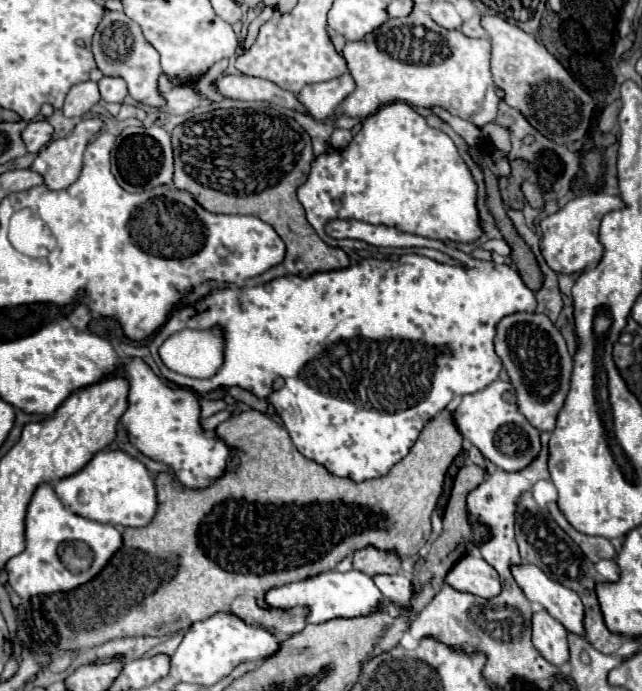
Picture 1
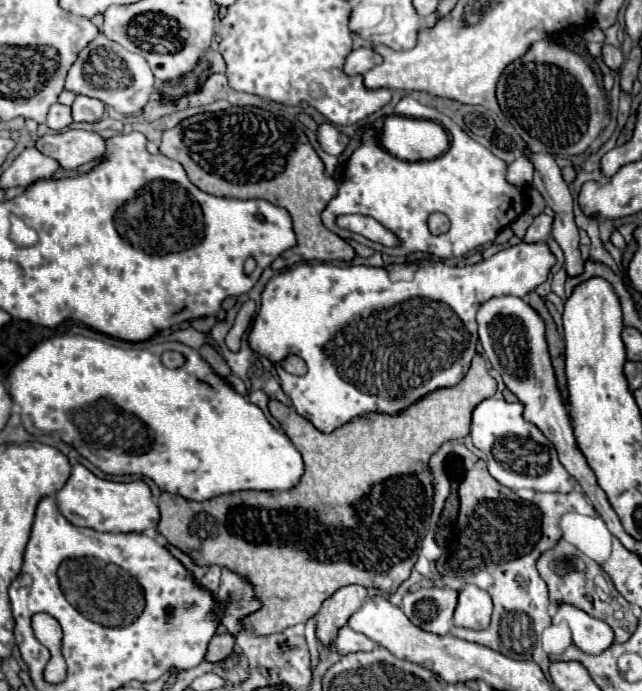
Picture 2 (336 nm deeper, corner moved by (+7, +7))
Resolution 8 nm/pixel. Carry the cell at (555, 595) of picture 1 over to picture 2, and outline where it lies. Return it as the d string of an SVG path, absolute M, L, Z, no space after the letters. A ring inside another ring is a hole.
M559 602L555 616L551 618L553 624L565 620L573 634L573 644L579 646L583 652L601 654L605 648L613 644L613 630L603 620L589 616L587 612L579 610L569 602Z

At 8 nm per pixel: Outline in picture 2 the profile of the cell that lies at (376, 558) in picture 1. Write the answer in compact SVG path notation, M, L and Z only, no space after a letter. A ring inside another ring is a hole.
M349 584L331 594L321 610L317 612L317 636L325 644L325 640L333 640L333 632L347 624L347 618L361 606L361 600L367 598L367 588L359 584Z

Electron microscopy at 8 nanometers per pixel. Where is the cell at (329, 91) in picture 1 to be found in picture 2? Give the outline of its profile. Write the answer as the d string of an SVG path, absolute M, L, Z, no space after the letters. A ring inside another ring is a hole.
M359 48L359 50L353 50L349 56L347 56L347 62L345 62L345 68L343 72L349 74L349 76L355 76L355 74L365 74L369 68L381 64L381 56L375 52L375 50L367 50L367 48Z

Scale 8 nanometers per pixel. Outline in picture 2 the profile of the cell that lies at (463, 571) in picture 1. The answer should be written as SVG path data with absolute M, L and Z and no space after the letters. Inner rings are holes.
M461 584L457 592L459 592L459 598L457 598L453 624L463 628L473 628L473 630L487 628L491 620L491 610L493 610L489 592L475 584Z

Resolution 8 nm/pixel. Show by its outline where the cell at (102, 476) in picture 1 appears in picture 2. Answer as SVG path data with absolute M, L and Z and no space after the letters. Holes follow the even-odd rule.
M75 464L67 484L57 492L59 512L75 526L93 528L99 532L143 532L159 522L159 508L153 502L151 488L143 480L113 482L97 478L83 464Z

